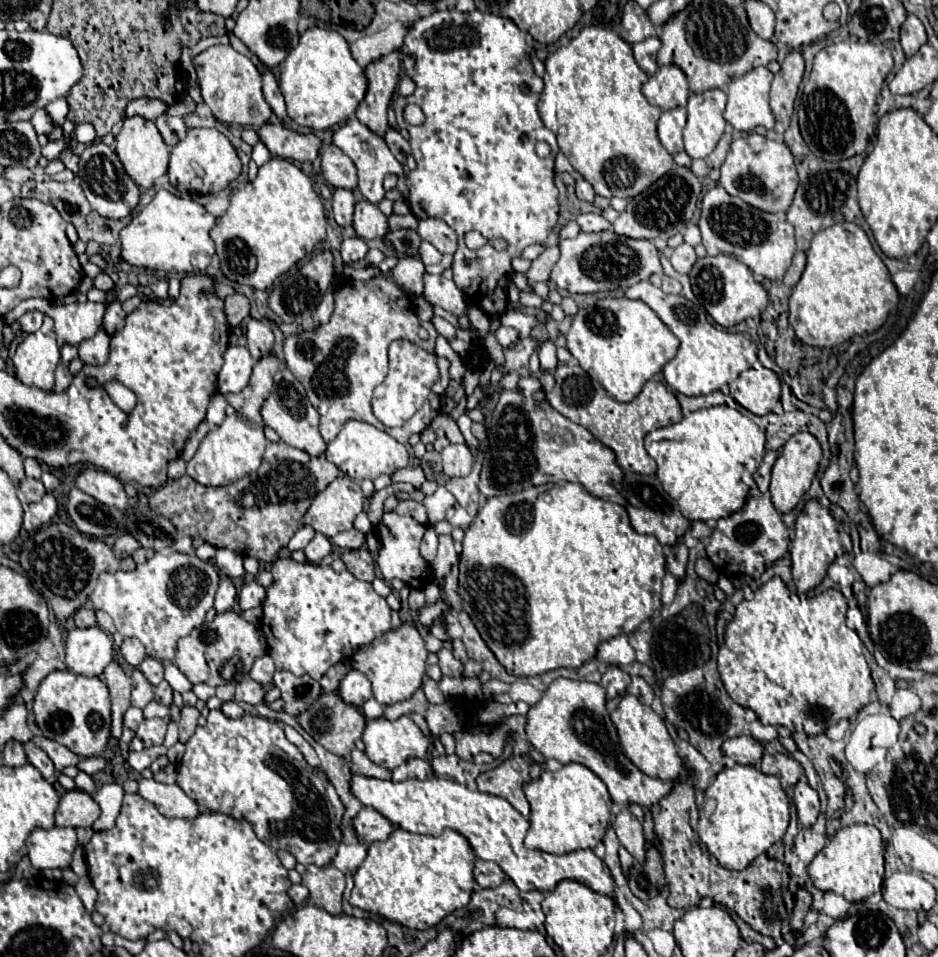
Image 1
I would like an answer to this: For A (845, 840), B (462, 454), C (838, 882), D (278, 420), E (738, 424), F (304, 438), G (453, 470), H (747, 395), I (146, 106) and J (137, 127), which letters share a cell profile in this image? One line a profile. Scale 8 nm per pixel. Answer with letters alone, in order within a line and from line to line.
A C
B G
D F
E
H
I
J

